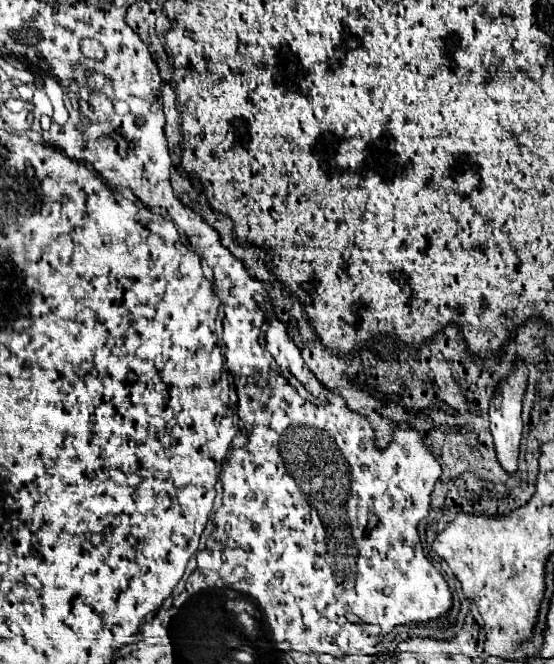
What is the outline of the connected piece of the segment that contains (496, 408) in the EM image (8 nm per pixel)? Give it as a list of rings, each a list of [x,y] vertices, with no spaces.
[[[522,361],[516,363],[516,367],[512,369],[510,377],[506,377],[504,381],[500,381],[500,387],[494,395],[494,399],[490,401],[490,433],[494,439],[494,449],[496,449],[496,457],[498,463],[502,465],[502,469],[508,475],[514,475],[518,471],[518,445],[520,445],[520,437],[522,437],[522,397],[526,391],[526,377],[528,377],[528,369],[524,367]]]

